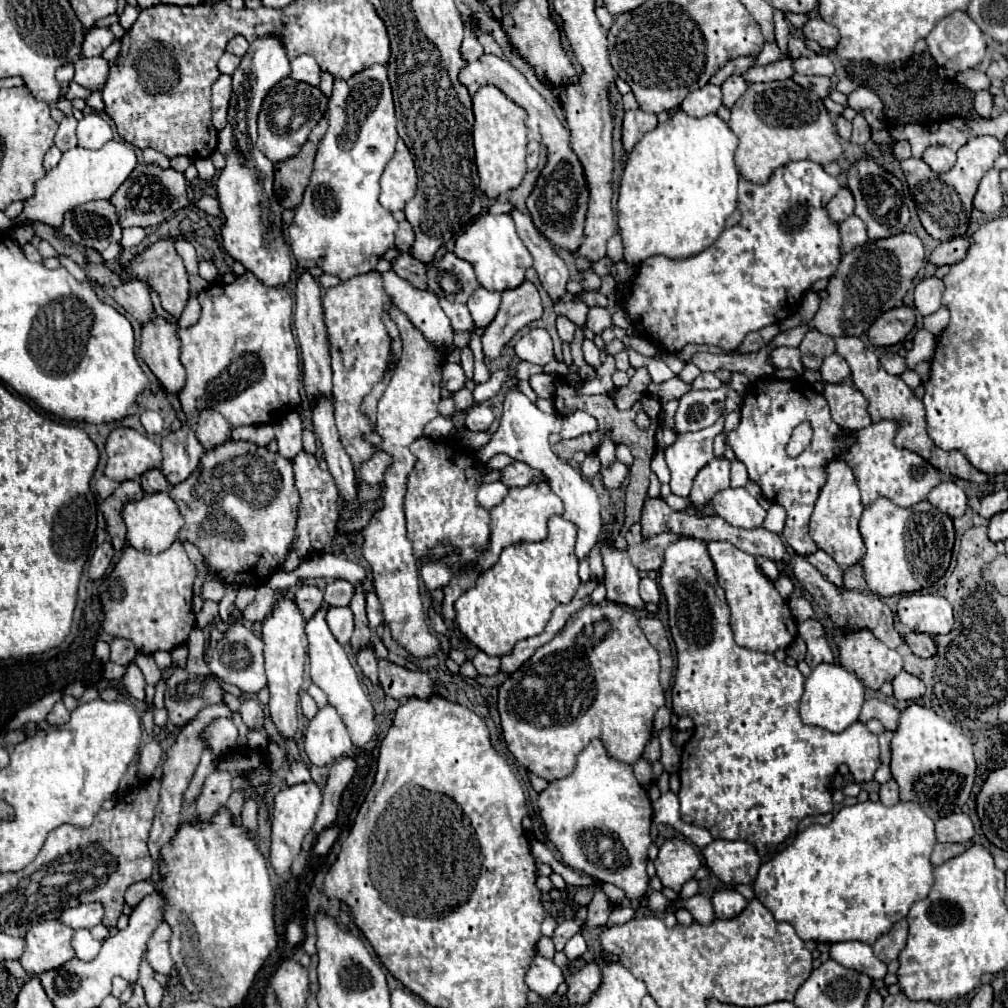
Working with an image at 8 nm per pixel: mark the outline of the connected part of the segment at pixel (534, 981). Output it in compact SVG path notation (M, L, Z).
M534 956L534 960L526 970L524 982L530 990L546 998L556 992L556 988L564 982L564 978L562 978L562 970L552 960L544 956Z

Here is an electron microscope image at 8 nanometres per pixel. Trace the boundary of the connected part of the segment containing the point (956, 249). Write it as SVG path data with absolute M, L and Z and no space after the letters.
M954 238L950 242L942 242L928 258L930 264L934 266L952 266L956 262L960 262L964 256L966 256L966 250L968 250L968 240L964 238Z

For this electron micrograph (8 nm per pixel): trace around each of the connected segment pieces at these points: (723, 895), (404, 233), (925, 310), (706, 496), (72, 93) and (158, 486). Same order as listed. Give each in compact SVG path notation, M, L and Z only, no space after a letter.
M726 888L726 890L714 890L712 894L712 908L716 918L734 918L738 916L746 906L746 898L736 892L734 888Z
M402 220L402 222L400 222L400 226L398 226L398 232L396 232L396 238L394 238L398 252L408 252L408 248L410 248L410 242L412 242L412 240L414 240L412 226L410 226L406 220Z
M926 278L922 280L914 290L914 304L922 316L928 316L934 312L934 302L940 302L942 296L942 280L938 278Z
M712 458L694 478L690 500L694 506L704 506L718 490L730 486L730 460Z
M74 80L68 84L68 90L66 90L66 98L68 100L74 100L74 98L88 98L92 94L92 90L90 88L84 88L84 86L80 86L80 84L76 84Z
M148 470L146 474L140 476L140 484L144 494L154 494L154 492L166 492L170 486L166 482L166 478L162 476L160 470Z

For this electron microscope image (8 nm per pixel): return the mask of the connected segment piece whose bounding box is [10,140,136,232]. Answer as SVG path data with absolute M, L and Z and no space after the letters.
M110 140L98 150L72 148L62 154L62 160L40 180L36 180L34 196L24 202L24 210L14 218L12 230L26 224L48 224L52 228L60 228L64 214L76 210L78 206L92 200L110 200L112 194L126 182L130 172L136 166L136 154L130 144L122 140Z

